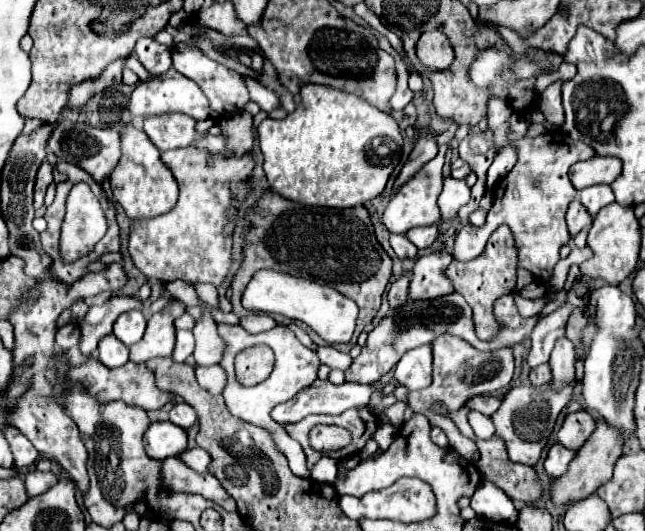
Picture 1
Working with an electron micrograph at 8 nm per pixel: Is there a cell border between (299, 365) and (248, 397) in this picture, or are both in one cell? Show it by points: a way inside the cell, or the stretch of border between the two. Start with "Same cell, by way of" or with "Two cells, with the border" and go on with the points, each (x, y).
Same cell, by way of (283, 375)

